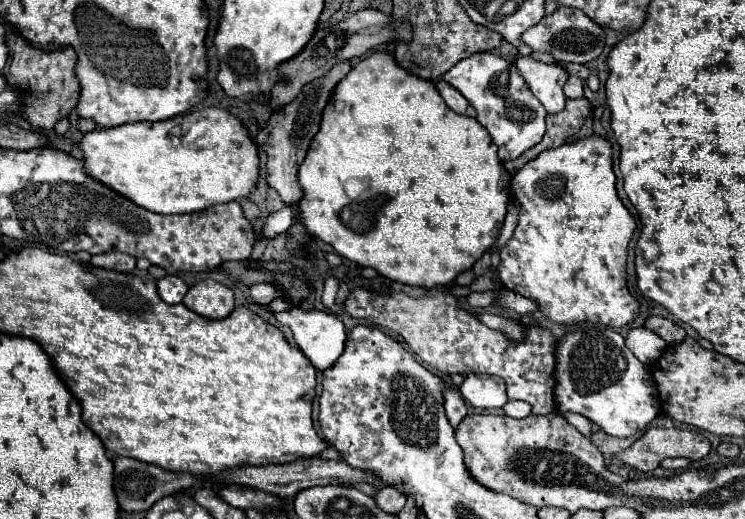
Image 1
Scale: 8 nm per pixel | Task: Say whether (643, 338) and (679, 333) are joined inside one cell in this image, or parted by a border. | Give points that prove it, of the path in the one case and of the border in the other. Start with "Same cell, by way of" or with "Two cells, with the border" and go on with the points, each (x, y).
Two cells, with the border (644, 326), (648, 329), (651, 329), (652, 331), (655, 331), (662, 339), (664, 339), (664, 341), (668, 345)

